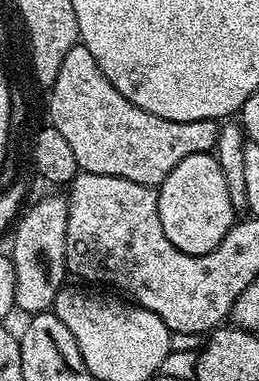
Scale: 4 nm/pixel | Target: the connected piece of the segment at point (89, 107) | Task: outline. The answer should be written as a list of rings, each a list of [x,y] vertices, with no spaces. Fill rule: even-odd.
[[[77,44],[66,52],[62,68],[46,94],[48,121],[70,143],[74,160],[85,174],[105,174],[159,187],[186,156],[215,151],[221,123],[215,118],[175,122],[154,116],[126,100],[98,68],[90,48]]]

